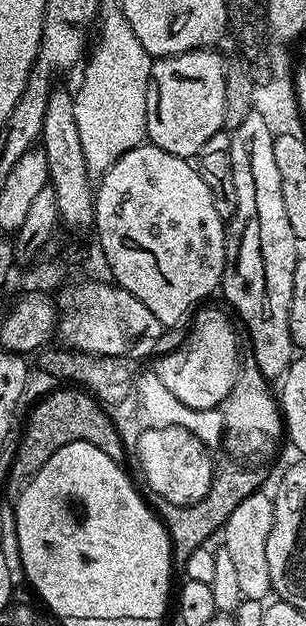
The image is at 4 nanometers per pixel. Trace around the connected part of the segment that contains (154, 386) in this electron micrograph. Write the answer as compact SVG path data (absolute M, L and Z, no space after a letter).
M153 370L140 374L133 382L132 396L129 403L111 406L109 416L115 424L123 443L135 441L146 432L159 432L164 427L172 425L182 428L194 435L204 438L206 442L217 444L218 438L224 433L223 413L220 409L202 409L175 398Z

